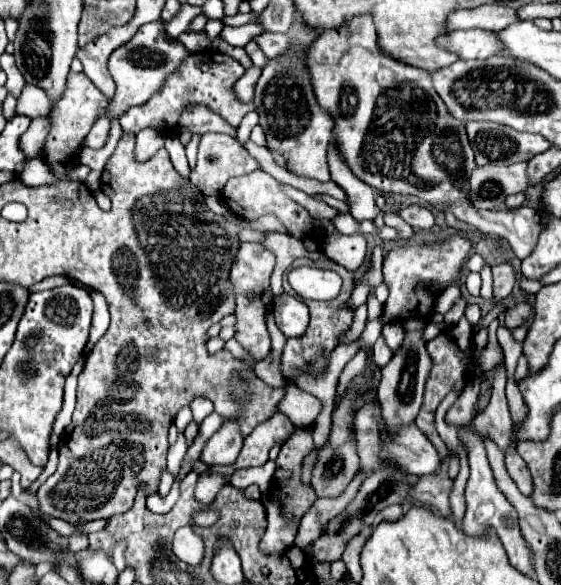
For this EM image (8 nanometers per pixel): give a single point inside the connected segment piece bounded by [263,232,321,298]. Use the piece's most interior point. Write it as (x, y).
(286, 248)

